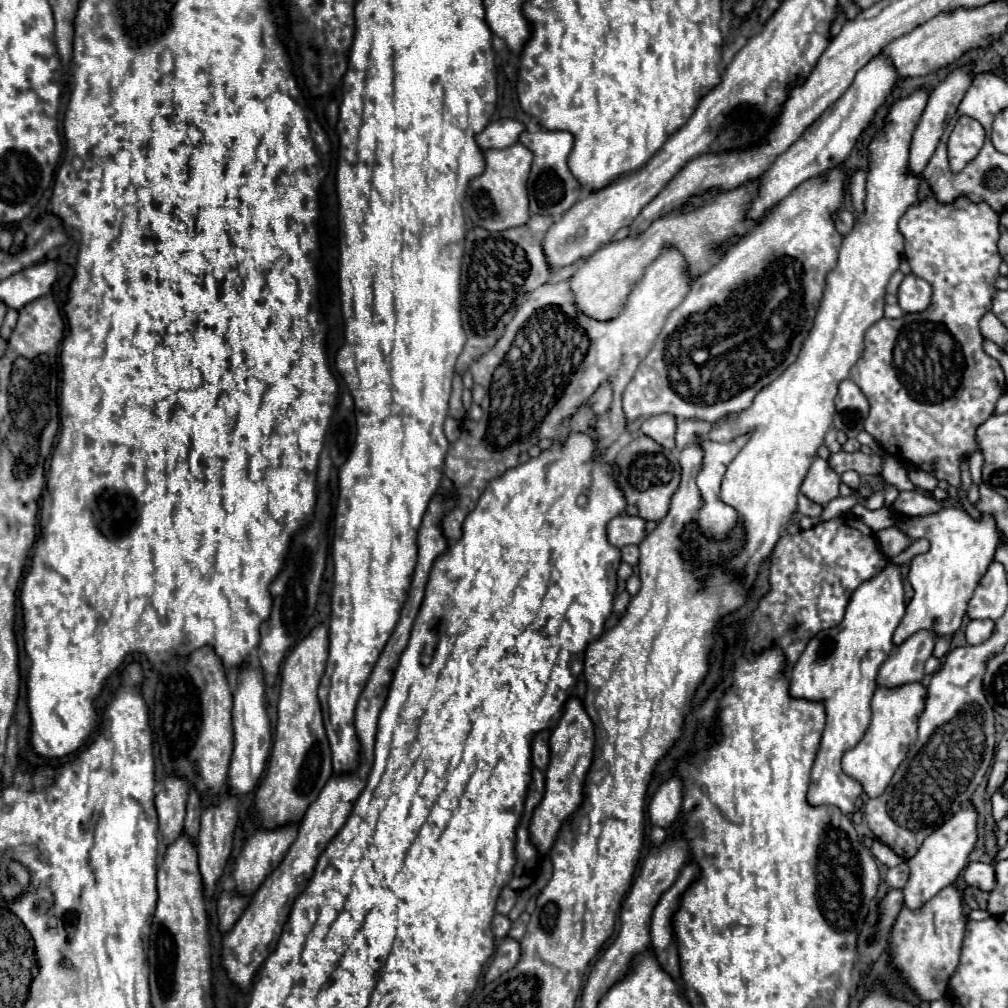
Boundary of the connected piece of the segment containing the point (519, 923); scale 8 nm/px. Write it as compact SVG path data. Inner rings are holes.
M523 912L513 924L511 924L511 930L509 930L509 938L513 938L513 940L521 940L523 938L523 934L525 934L525 928L527 928L527 922L529 922L529 914L527 912Z

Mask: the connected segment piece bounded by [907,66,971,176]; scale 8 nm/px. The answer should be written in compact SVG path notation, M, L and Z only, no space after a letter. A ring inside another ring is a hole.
M967 66L967 68L959 68L959 70L951 72L951 74L933 90L933 94L931 94L931 98L929 98L929 102L927 102L923 114L921 114L921 120L919 120L915 132L913 132L913 140L911 140L911 148L909 148L909 162L907 162L907 172L909 172L909 174L921 176L921 172L923 172L925 166L927 166L927 162L931 160L931 156L933 156L937 144L939 144L939 136L943 134L947 122L955 116L957 106L959 106L959 102L961 102L961 98L963 98L963 94L965 94L965 90L967 90L969 84L971 84L969 70L971 70L971 68Z

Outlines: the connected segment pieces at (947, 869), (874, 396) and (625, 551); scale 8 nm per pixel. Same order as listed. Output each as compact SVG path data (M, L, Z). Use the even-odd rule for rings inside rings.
M969 804L963 806L941 828L937 828L931 836L927 836L927 840L923 842L919 852L911 860L907 860L909 880L903 888L905 908L919 910L923 904L927 904L927 900L935 898L945 886L951 886L957 880L961 870L967 866L967 856L973 850L975 840L977 840L975 820L977 820L975 810Z
M927 196L925 200L913 204L907 208L907 212L901 216L899 220L899 232L905 238L905 258L911 266L911 272L923 280L927 280L933 288L933 296L931 296L931 306L923 312L917 314L905 314L899 320L889 320L889 318L881 318L877 320L867 332L865 332L865 352L863 356L857 360L857 364L851 370L851 380L861 388L861 392L867 396L867 402L871 406L869 416L865 420L865 432L869 432L881 446L883 450L897 458L899 462L907 464L907 466L915 466L927 474L933 474L937 480L945 480L951 486L959 486L961 484L961 462L967 460L975 450L977 450L977 442L975 442L975 428L985 422L993 412L995 412L995 404L1001 398L1001 394L1005 392L1005 374L1003 368L999 366L999 362L991 356L987 356L983 352L983 336L979 332L979 318L991 308L991 298L997 292L997 288L993 286L995 276L999 274L999 264L1001 264L1001 254L997 250L997 242L999 242L999 212L995 212L987 202L973 202L967 196L959 196L957 200L953 200L951 204L941 204L935 200L935 196ZM917 414L927 414L929 420L917 420Z
M623 546L621 560L627 562L629 566L637 566L639 564L639 548L637 546Z

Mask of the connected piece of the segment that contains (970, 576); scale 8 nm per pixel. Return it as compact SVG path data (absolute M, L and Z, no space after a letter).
M947 506L927 516L901 516L897 526L903 528L907 536L927 538L931 548L927 554L915 556L911 562L909 582L913 586L913 598L907 606L907 614L893 634L893 644L899 646L919 630L933 632L939 638L953 636L961 628L967 602L979 578L993 562L995 548L999 544L995 518L983 514L983 518L977 522L965 510L961 510L961 506Z

